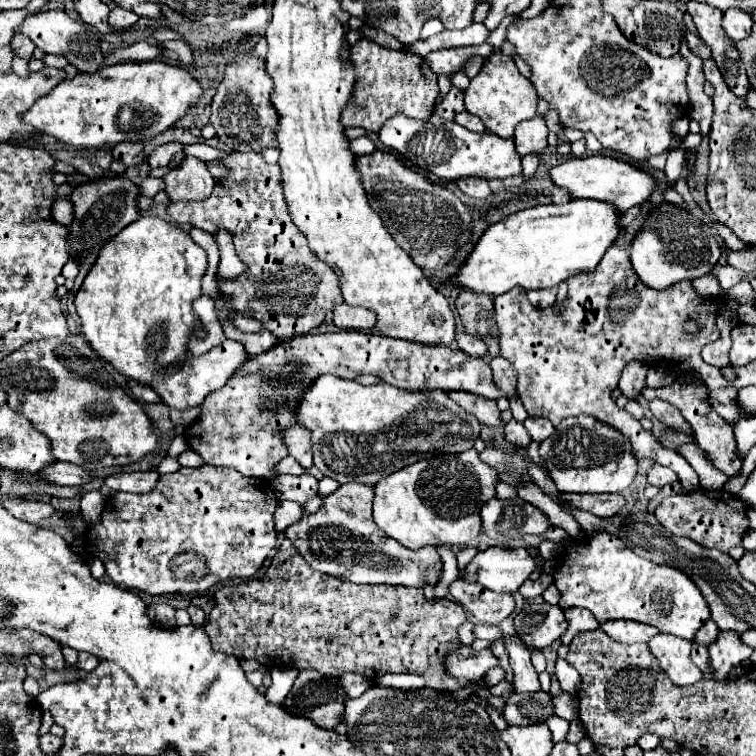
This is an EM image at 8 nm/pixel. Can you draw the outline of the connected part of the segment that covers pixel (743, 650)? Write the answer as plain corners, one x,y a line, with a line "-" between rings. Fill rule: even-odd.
719,631
719,637
709,645
715,679
719,681
719,679
729,677
731,669
735,665
739,665
741,661
749,659
751,653
753,653
753,647
749,647
741,641
741,633

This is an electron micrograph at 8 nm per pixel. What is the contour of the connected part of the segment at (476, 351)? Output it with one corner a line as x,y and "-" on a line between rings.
457,333
457,335
455,335
455,345
457,345
459,349
463,349
465,353
473,355
473,357
485,357
485,355
487,355
485,343
483,343
481,339
469,335
469,333

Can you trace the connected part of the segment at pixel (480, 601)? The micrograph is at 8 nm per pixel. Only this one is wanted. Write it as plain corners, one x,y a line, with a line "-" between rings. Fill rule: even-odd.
461,579
451,583
449,593
469,615
473,615
475,623
499,625
515,607
511,595
491,593
489,589
483,589
483,585
471,585

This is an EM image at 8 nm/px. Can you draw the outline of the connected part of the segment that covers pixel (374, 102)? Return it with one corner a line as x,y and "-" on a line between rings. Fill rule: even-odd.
361,39
351,47
351,61
357,71
357,83
353,103
341,113
341,123
345,127
363,127
377,133
383,127
383,121
395,117
395,113
423,121
431,117
437,99
437,75
423,57
389,49
371,39

